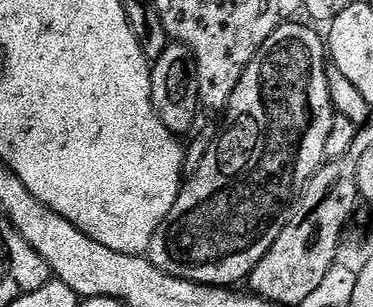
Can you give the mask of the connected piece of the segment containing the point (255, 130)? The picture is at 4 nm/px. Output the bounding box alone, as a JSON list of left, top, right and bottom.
[150,20,337,288]

